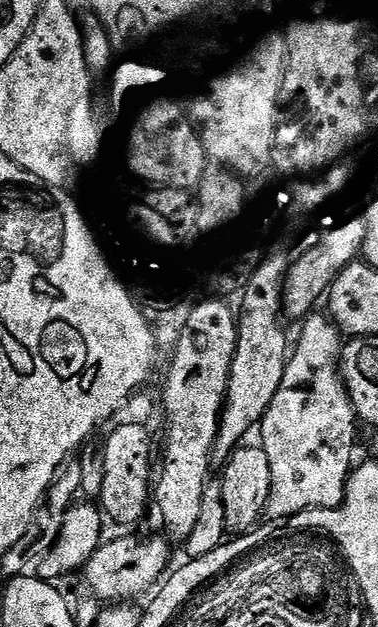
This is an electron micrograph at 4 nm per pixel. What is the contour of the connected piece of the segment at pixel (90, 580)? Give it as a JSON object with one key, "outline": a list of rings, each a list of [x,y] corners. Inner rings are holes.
{"outline":[[[118,537],[99,545],[84,570],[86,585],[95,593],[91,594],[102,603],[134,603],[137,597],[145,598],[171,568],[171,542],[162,537]]]}

